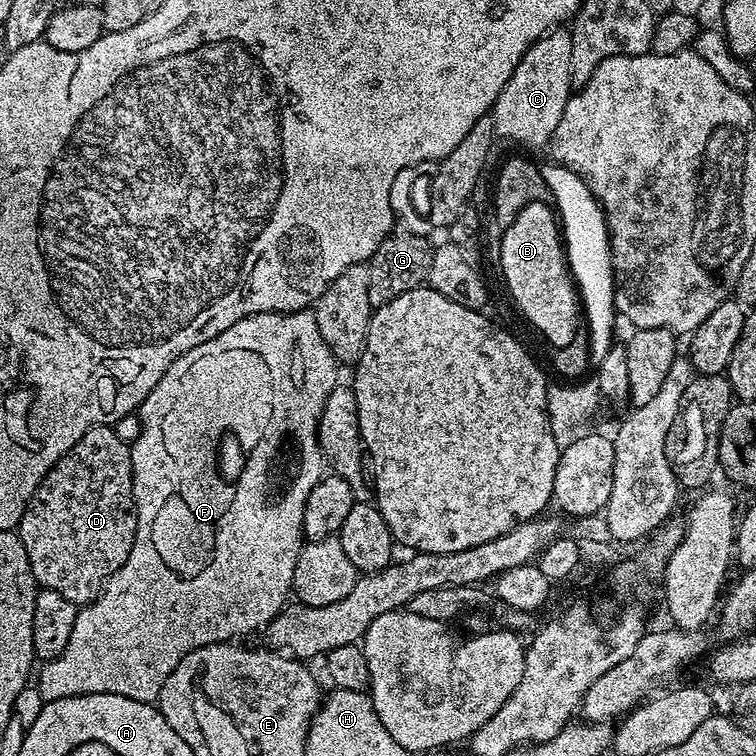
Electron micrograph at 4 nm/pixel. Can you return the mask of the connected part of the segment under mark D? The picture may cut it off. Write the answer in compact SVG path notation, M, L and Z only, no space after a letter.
M107 424L96 425L48 471L46 478L42 478L38 490L34 490L34 494L22 514L18 525L18 535L22 546L26 546L26 558L30 558L30 570L40 588L58 590L58 594L62 594L62 598L70 598L70 602L74 602L77 606L91 604L99 597L105 582L124 565L126 558L130 558L130 550L134 546L134 538L136 537L136 499L132 485L132 449L125 440L118 438L115 427Z

